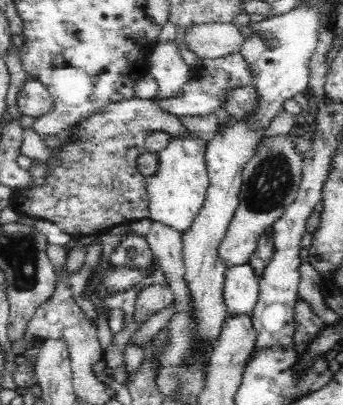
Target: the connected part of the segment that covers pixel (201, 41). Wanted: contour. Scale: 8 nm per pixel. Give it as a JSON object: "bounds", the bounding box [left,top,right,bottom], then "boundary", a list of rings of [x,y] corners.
{"bounds":[185,23,245,60],"boundary":[[[203,23],[185,29],[187,47],[202,60],[237,53],[245,40],[235,23]]]}

